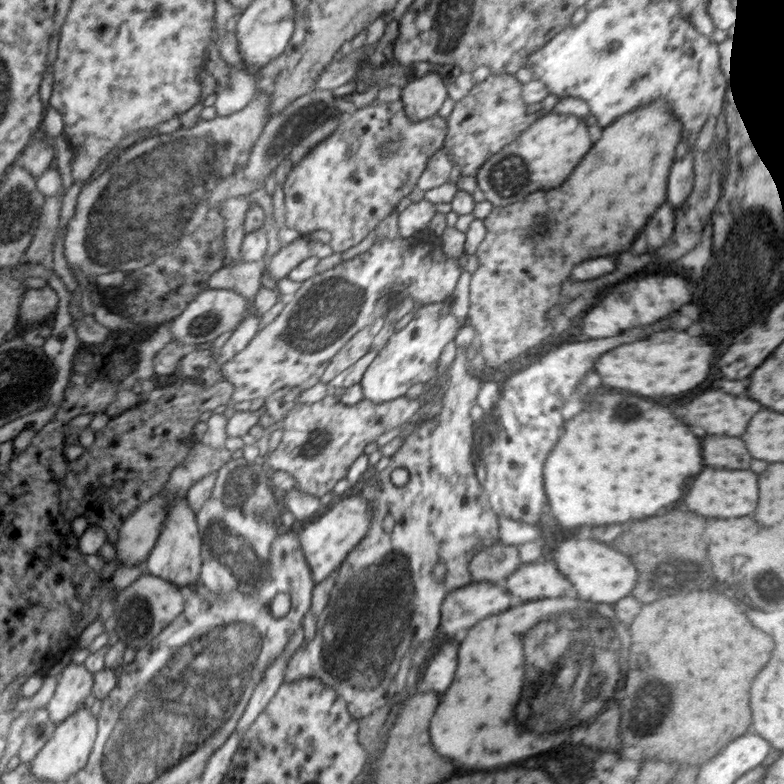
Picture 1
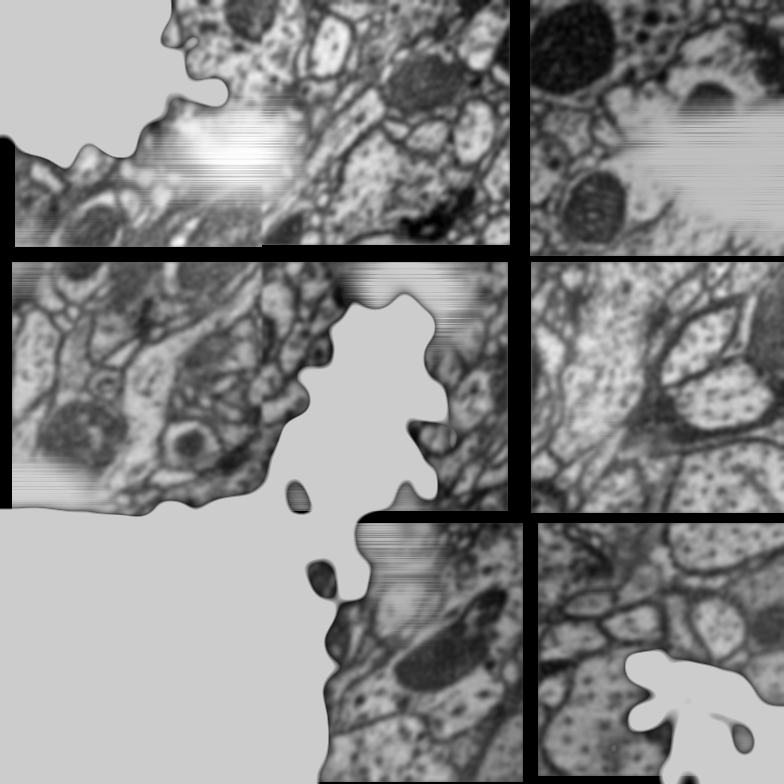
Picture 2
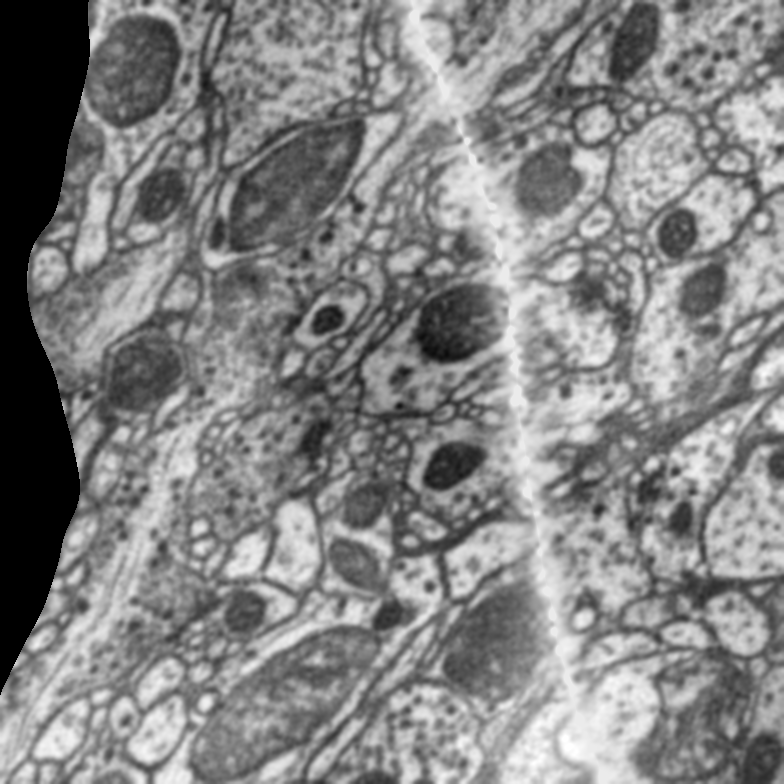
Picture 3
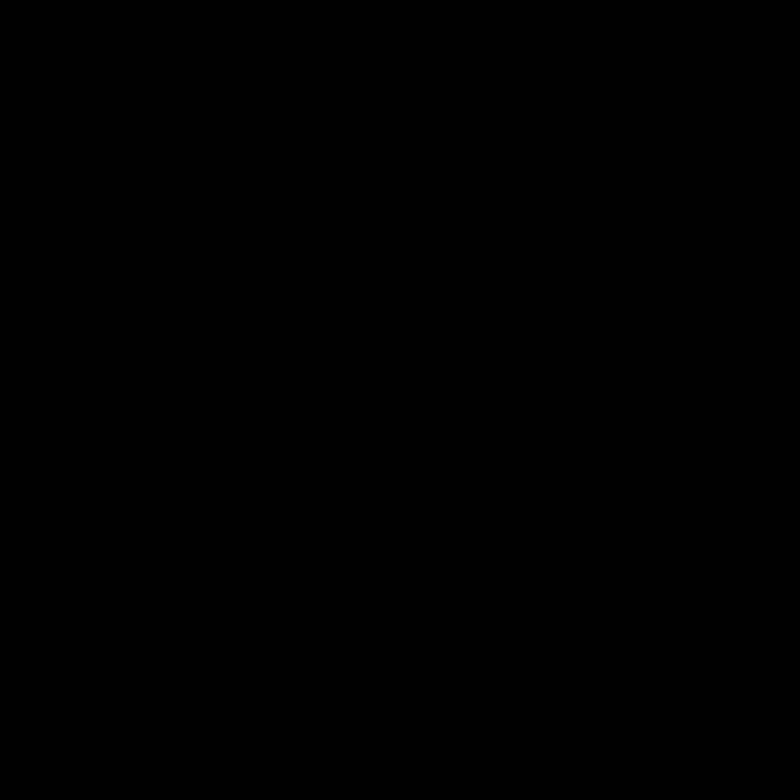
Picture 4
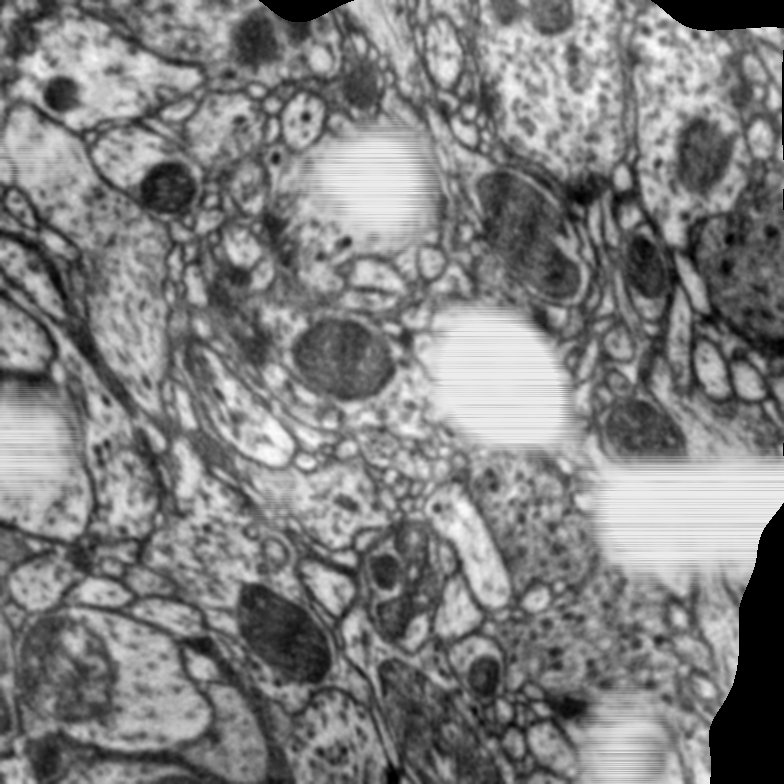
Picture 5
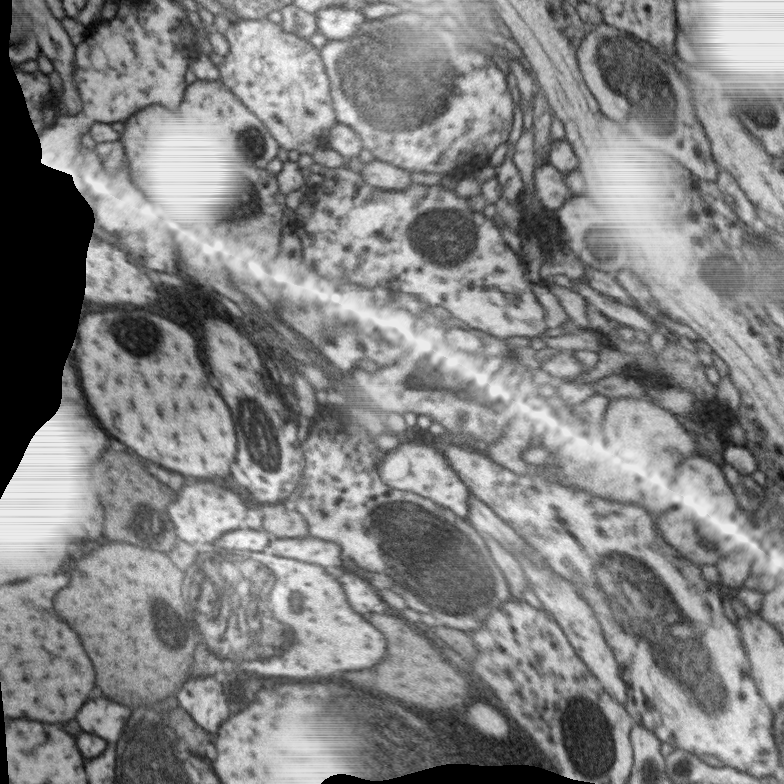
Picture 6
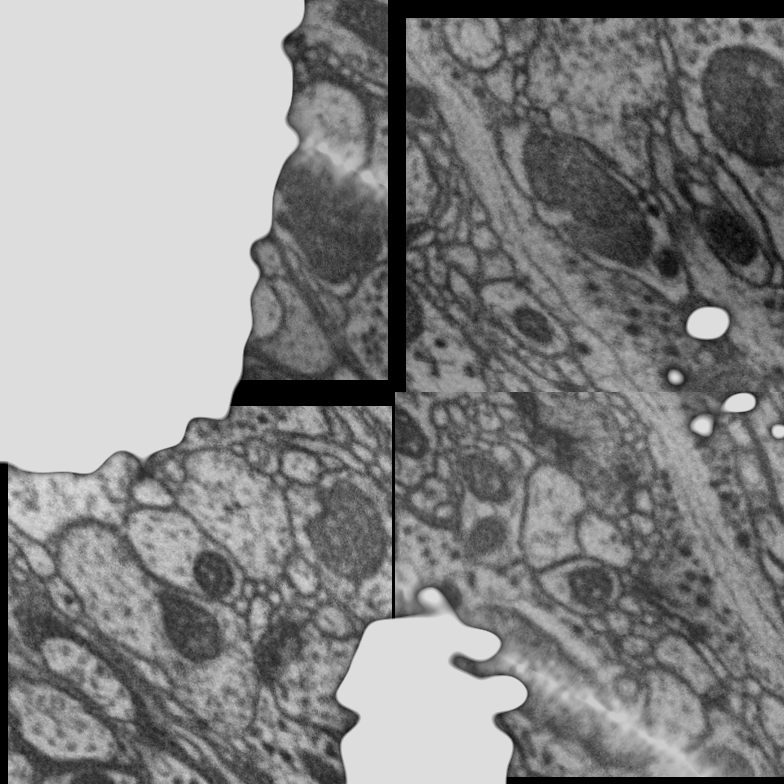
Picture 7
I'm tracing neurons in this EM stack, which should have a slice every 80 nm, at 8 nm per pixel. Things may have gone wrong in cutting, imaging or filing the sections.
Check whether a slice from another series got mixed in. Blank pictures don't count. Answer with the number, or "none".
none

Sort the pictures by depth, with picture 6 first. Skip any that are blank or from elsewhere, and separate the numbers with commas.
6, 7, 3, 1, 5, 2

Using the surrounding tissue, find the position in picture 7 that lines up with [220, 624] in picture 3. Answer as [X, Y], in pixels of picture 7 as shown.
[619, 604]

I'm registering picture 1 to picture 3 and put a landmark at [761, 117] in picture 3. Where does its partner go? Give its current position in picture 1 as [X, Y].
[593, 54]

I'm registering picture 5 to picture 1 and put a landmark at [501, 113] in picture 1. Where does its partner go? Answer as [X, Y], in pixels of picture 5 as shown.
[204, 128]

